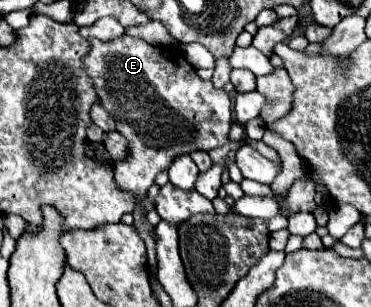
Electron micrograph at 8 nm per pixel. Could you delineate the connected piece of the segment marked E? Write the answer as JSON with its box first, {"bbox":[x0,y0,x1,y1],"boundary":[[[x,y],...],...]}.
{"bbox":[83,35,233,271],"boundary":[[[121,35],[117,41],[89,39],[89,51],[83,57],[85,73],[91,77],[99,103],[115,119],[117,131],[129,141],[125,159],[113,165],[115,183],[121,191],[135,195],[137,209],[133,211],[133,227],[147,247],[149,271],[157,271],[153,225],[145,217],[145,193],[155,183],[161,171],[179,155],[195,151],[211,151],[229,143],[233,123],[233,105],[225,89],[201,81],[197,71],[177,51],[153,47],[145,39]]]}

